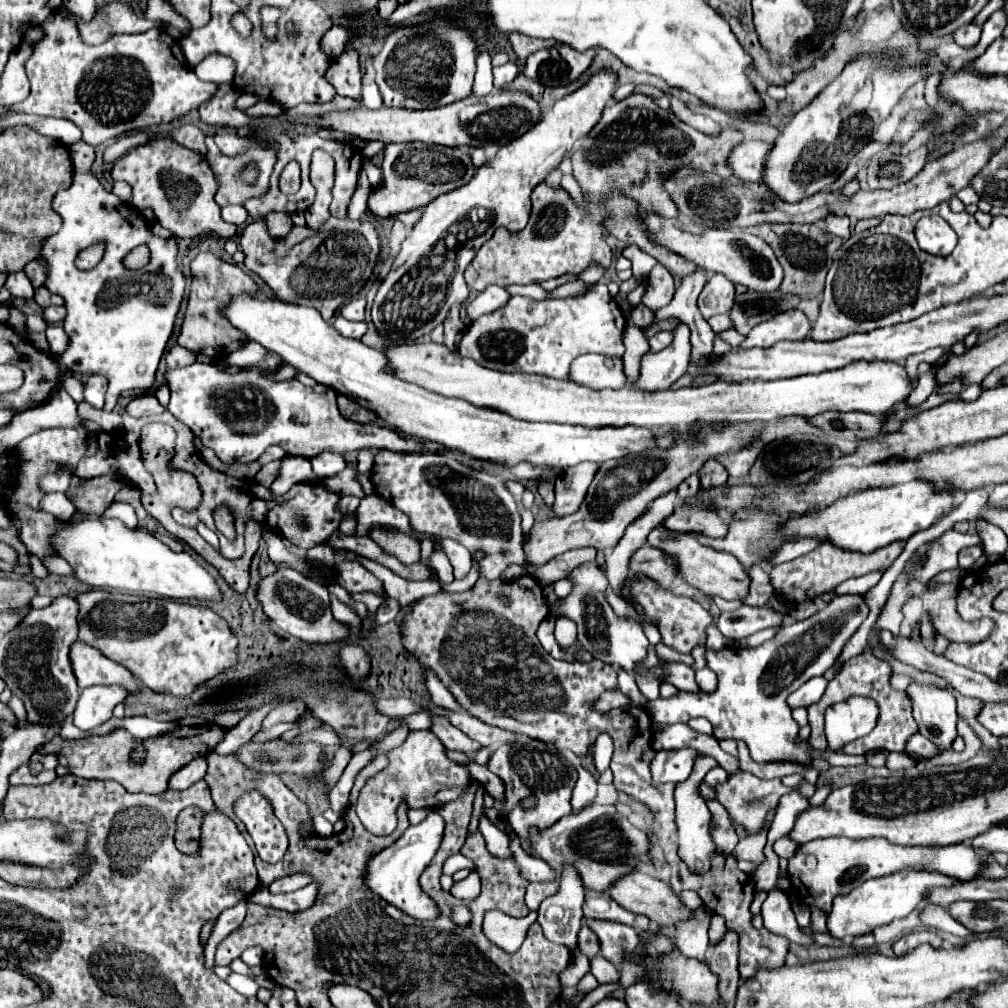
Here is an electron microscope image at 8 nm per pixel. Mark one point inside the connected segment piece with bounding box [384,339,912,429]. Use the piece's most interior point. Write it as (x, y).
(875, 387)

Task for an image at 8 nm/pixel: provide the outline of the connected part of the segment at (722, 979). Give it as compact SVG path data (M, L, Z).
M726 933L720 945L714 947L714 953L708 961L710 971L718 977L718 995L722 1005L732 1005L738 989L738 935Z

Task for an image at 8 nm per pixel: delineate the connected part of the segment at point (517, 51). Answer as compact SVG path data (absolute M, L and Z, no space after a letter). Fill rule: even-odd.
M510 33L508 35L508 41L512 45L512 51L514 55L524 61L530 53L534 51L540 51L540 49L546 49L546 47L552 47L554 41L542 41L542 39L532 39L532 37L522 37L520 33Z

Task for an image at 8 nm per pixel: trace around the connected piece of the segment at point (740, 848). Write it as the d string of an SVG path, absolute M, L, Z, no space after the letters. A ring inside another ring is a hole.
M774 811L766 817L766 829L764 829L762 833L744 837L744 839L736 845L736 849L732 851L732 855L734 855L736 859L754 861L756 865L760 865L760 861L762 861L762 849L764 849L764 845L766 845L766 831L768 831L768 825L770 825L772 817L774 817Z

